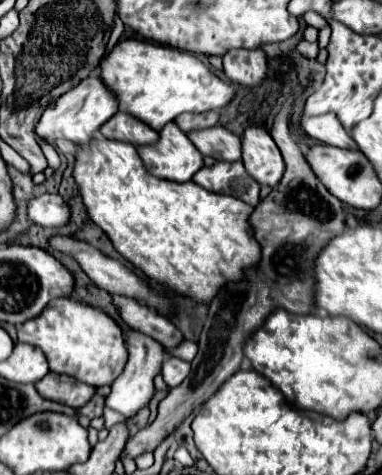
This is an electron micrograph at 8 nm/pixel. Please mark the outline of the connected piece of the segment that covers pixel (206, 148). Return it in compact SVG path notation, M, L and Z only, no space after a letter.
M216 125L212 129L192 131L192 133L188 133L188 137L202 155L216 159L216 153L218 153L218 157L222 161L240 159L240 137L234 135L232 131L224 129L222 125Z

